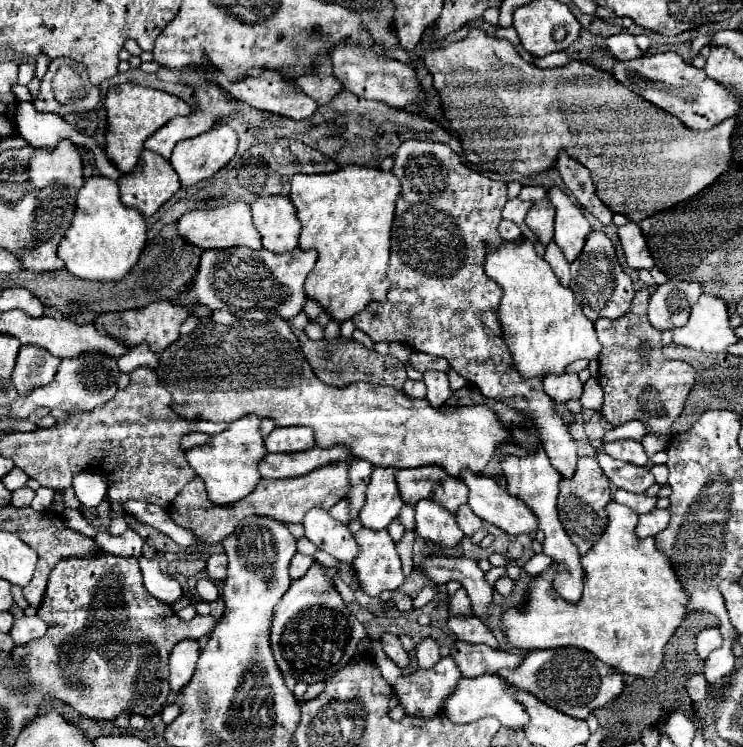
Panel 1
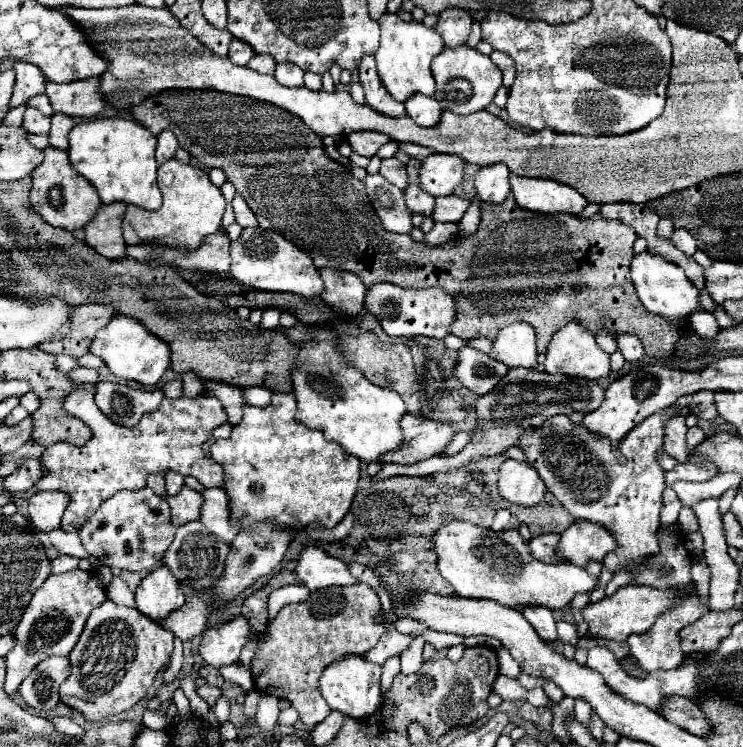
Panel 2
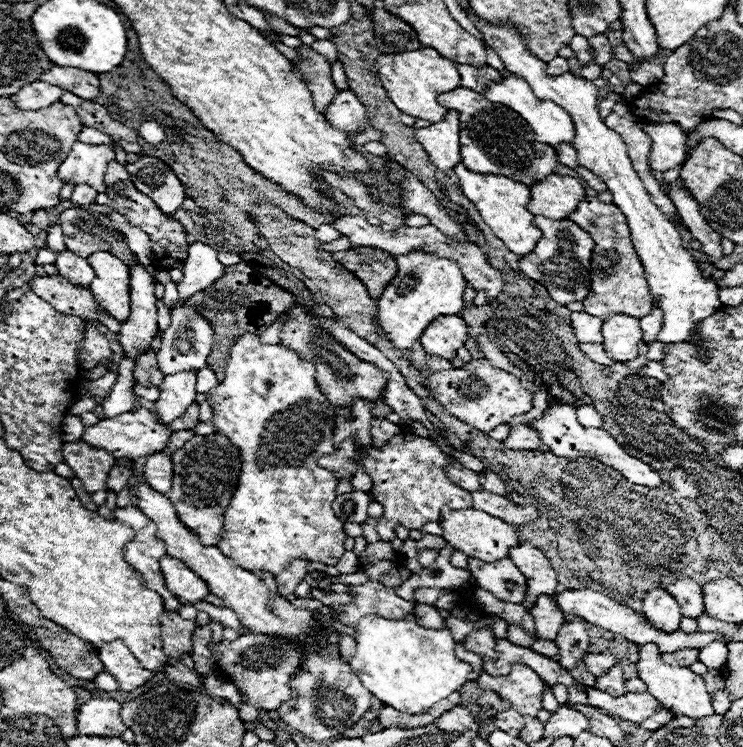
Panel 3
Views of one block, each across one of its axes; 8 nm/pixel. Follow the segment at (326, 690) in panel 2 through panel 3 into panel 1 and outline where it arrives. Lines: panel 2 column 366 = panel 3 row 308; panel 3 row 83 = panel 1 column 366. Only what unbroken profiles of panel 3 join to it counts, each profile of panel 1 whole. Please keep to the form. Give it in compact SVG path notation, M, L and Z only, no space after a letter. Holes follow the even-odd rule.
M356 530L354 538L360 542L360 554L354 560L358 584L368 596L378 596L384 590L398 590L406 576L400 568L400 558L388 530Z

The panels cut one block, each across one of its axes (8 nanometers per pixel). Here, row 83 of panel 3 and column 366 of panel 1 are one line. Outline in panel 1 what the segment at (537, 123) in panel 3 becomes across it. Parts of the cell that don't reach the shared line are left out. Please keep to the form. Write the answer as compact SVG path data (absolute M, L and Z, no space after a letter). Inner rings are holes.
M388 466L388 468L376 468L370 476L368 492L366 492L366 504L360 510L360 522L366 528L382 530L386 528L404 506L398 484L396 484L396 472L400 468Z

